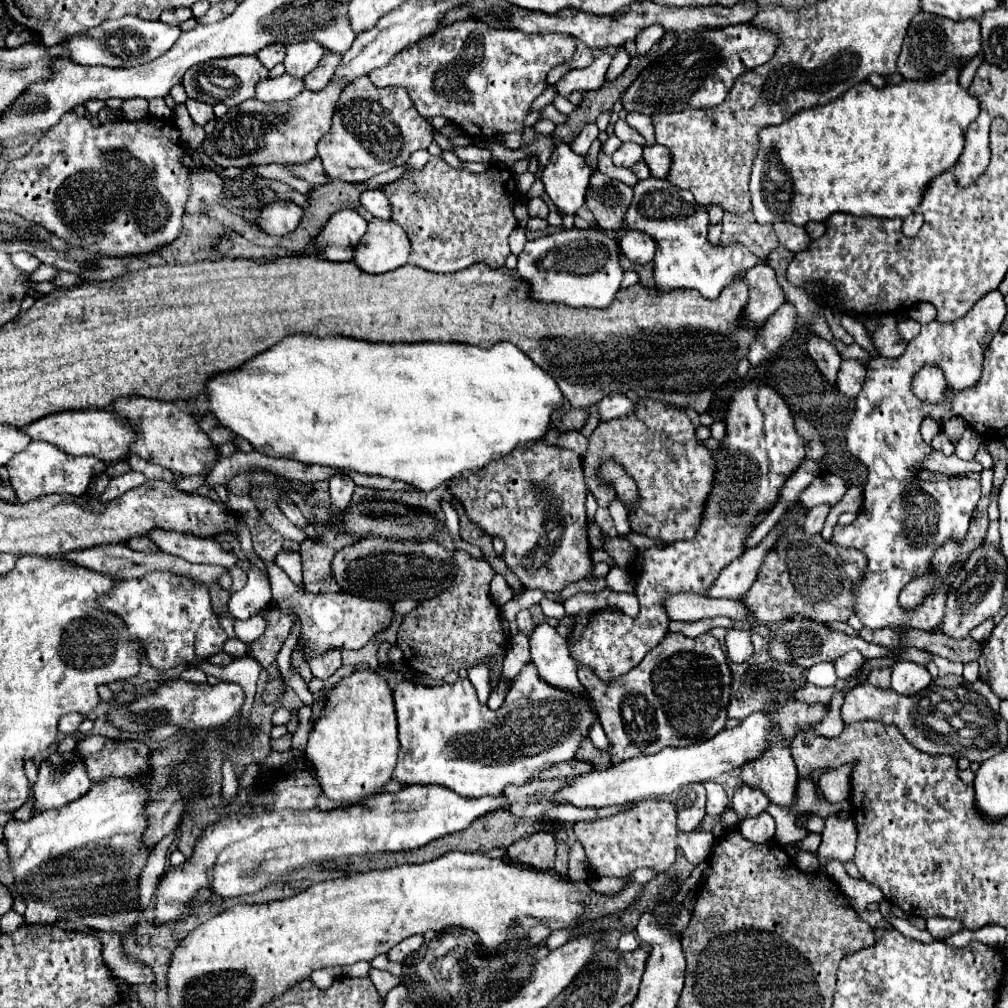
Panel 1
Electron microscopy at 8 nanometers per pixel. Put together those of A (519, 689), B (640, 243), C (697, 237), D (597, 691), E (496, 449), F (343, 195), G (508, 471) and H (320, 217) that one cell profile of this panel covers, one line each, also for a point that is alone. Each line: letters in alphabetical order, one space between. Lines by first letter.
A
B
C
D
E
F H
G

